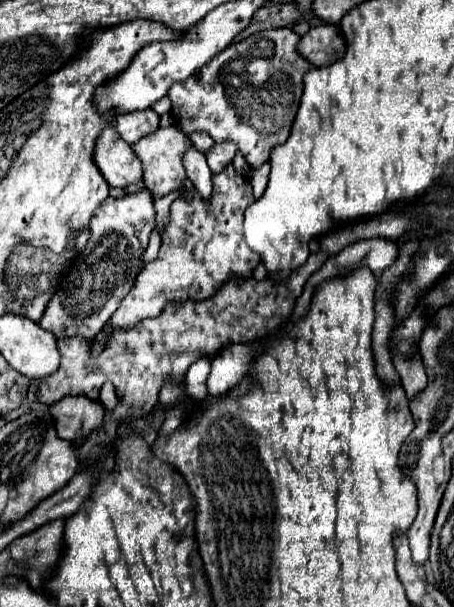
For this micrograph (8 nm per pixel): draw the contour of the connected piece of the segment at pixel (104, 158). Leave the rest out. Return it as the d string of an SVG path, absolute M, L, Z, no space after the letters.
M111 126L103 130L99 142L95 146L95 164L107 178L109 186L127 188L135 184L143 176L143 164L133 154L133 148L119 136L119 132Z

